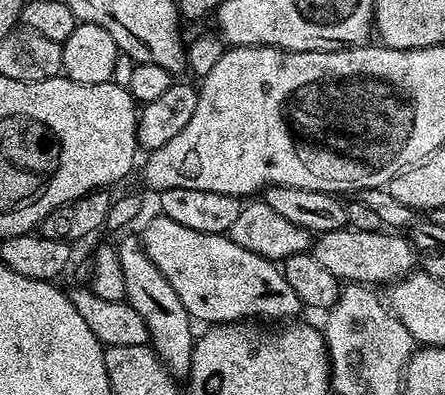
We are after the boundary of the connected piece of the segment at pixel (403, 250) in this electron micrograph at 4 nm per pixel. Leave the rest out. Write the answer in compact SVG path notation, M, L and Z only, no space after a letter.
M344 227L337 231L320 233L314 238L313 252L317 263L326 267L340 283L378 287L400 281L417 265L417 252L412 242L399 231L357 231Z

